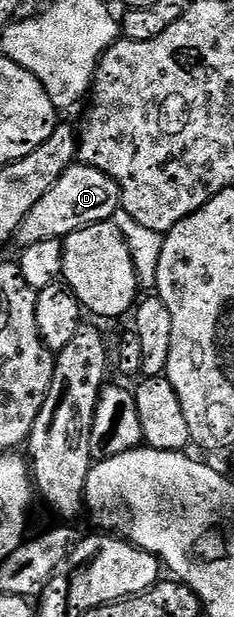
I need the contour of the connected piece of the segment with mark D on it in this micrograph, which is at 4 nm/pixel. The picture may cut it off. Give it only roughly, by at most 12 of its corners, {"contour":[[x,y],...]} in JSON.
{"contour":[[75,163],[28,211],[25,247],[109,221],[120,190],[99,169]]}

